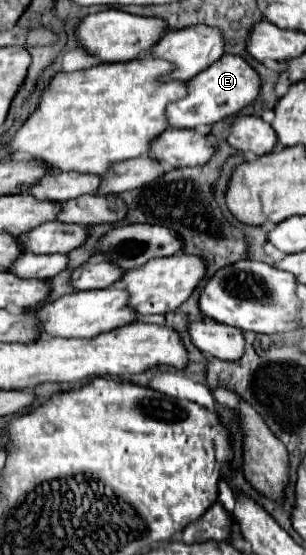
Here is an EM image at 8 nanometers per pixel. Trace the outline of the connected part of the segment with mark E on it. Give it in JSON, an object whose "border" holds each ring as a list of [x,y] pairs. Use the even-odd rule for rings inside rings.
{"border":[[[223,55],[219,61],[215,61],[207,69],[203,69],[199,75],[189,79],[185,85],[187,85],[187,95],[183,99],[169,103],[169,107],[165,111],[169,127],[195,129],[201,125],[213,125],[225,117],[237,115],[259,93],[257,73],[239,55]]]}

